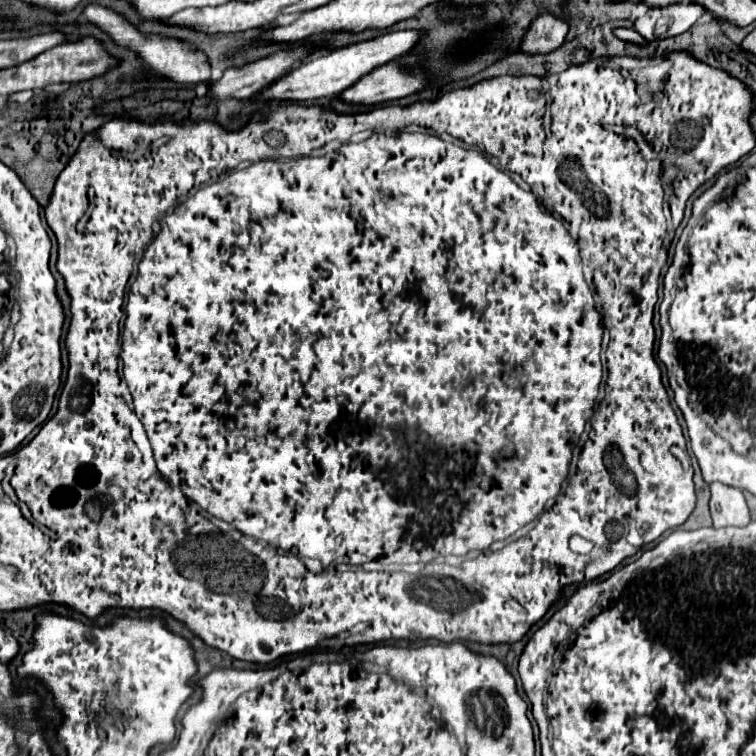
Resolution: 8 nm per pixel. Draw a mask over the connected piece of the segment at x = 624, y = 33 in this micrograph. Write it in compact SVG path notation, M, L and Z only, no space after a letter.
M615 28L613 34L621 40L627 40L627 42L633 42L633 44L645 44L643 38L639 36L639 32L635 32L633 28Z

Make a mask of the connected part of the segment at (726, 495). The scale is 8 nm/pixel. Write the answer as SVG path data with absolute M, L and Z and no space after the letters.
M713 482L709 506L711 506L711 516L713 516L715 528L745 526L751 522L751 514L749 514L743 492L733 486Z

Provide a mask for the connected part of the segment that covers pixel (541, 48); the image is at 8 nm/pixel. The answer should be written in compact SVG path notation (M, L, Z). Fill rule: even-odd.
M541 12L525 32L521 52L547 54L563 44L567 32L569 24L563 16L555 16L553 12Z

